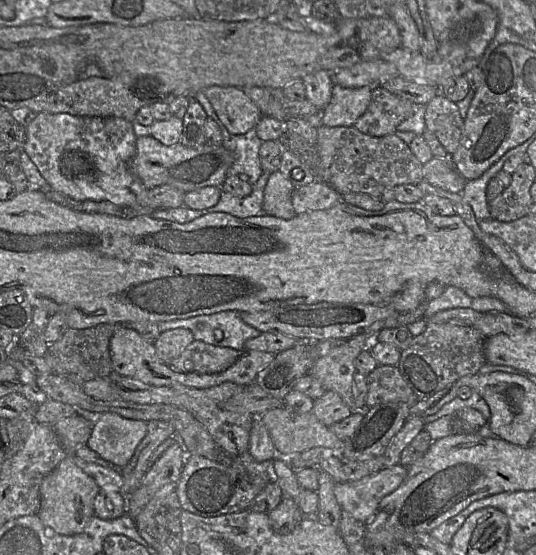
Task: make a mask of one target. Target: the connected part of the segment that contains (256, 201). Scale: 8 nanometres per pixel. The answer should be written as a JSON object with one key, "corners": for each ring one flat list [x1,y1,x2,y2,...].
{"corners":[[264,171,257,182,252,185,252,192,245,197,239,197,229,192,222,192,216,205,205,210,206,213,229,213,238,218,265,215,263,210,264,188,270,177,269,172]]}

